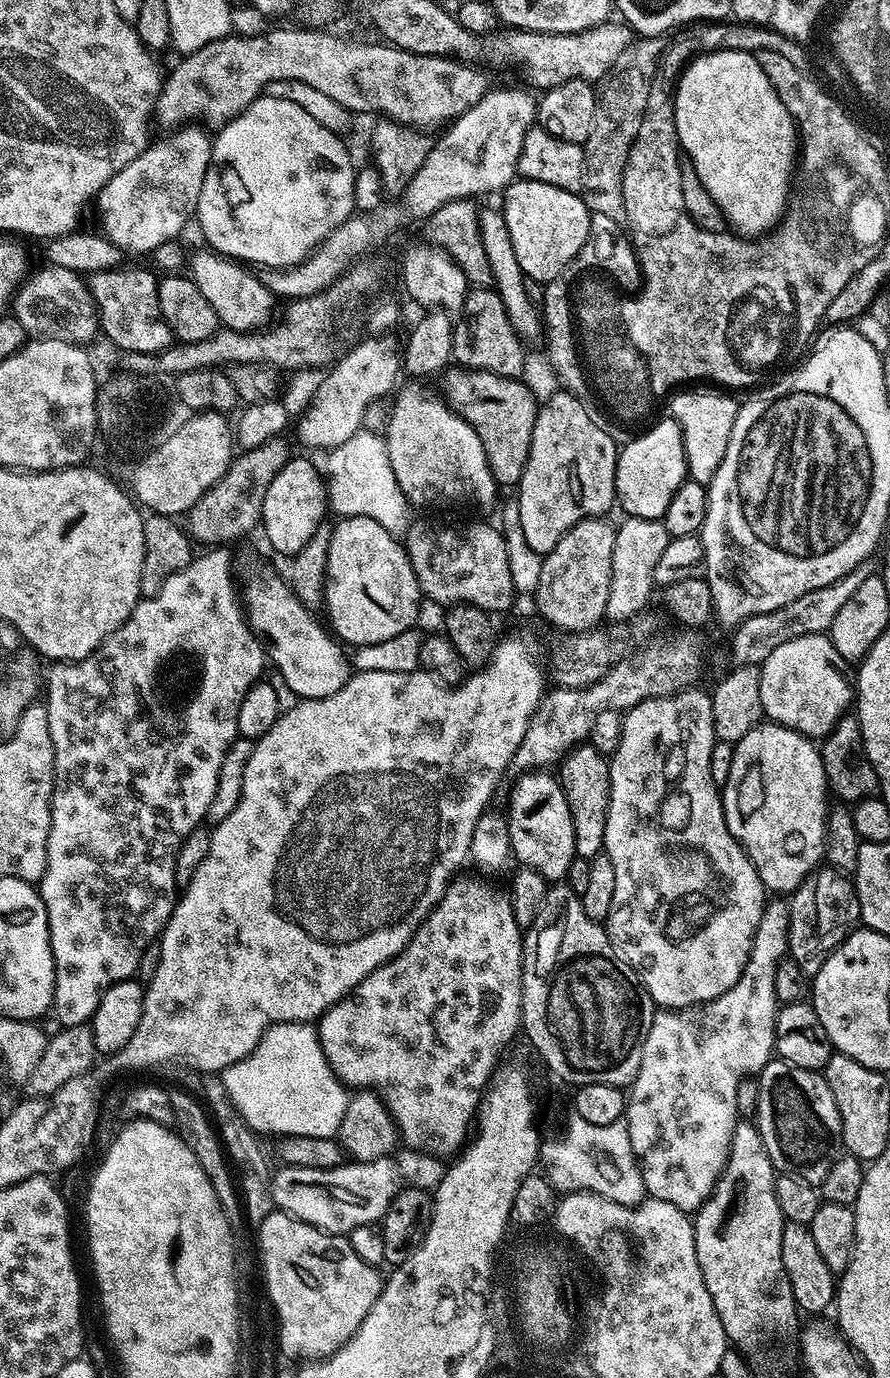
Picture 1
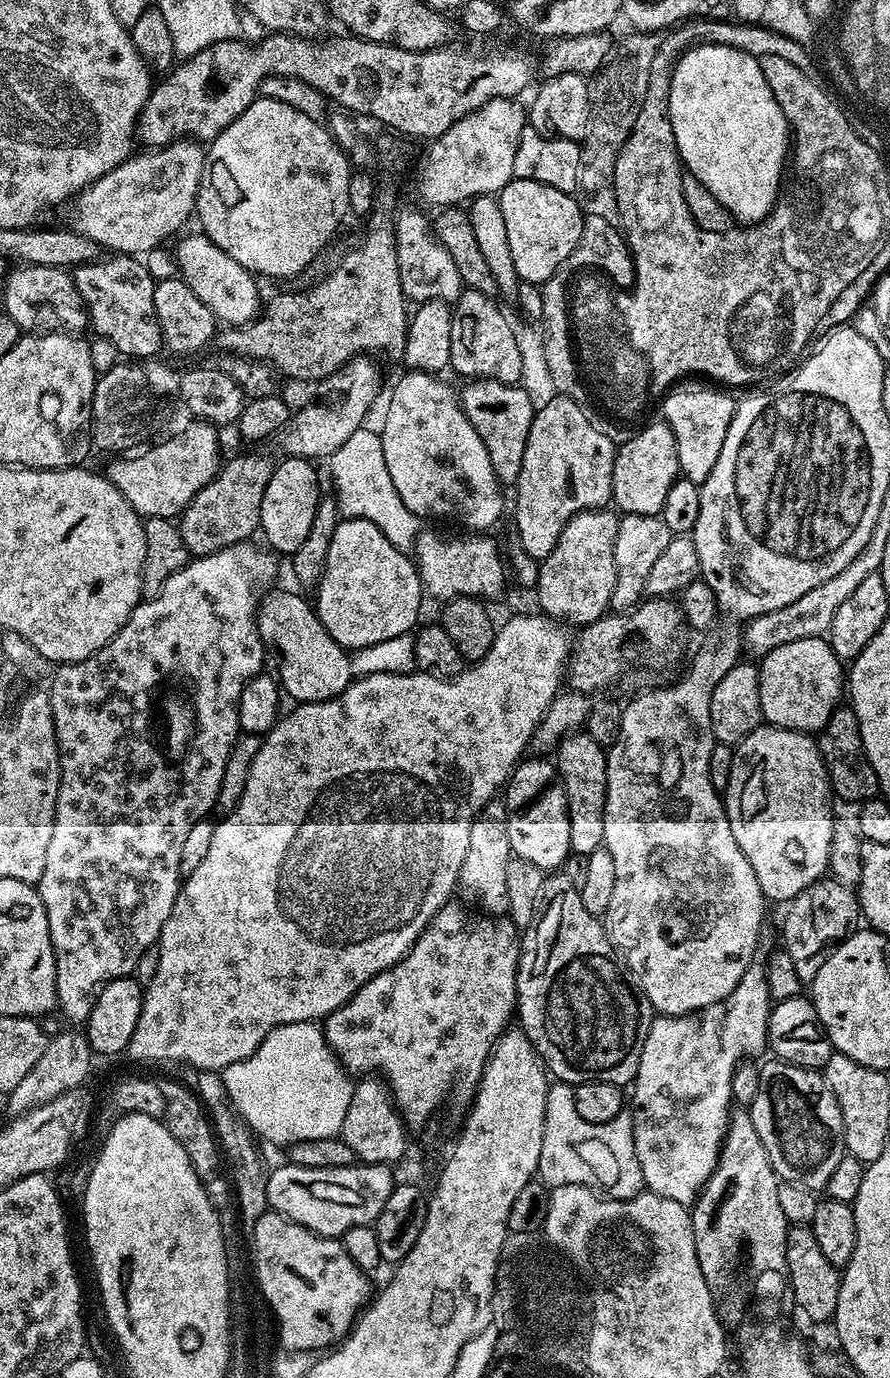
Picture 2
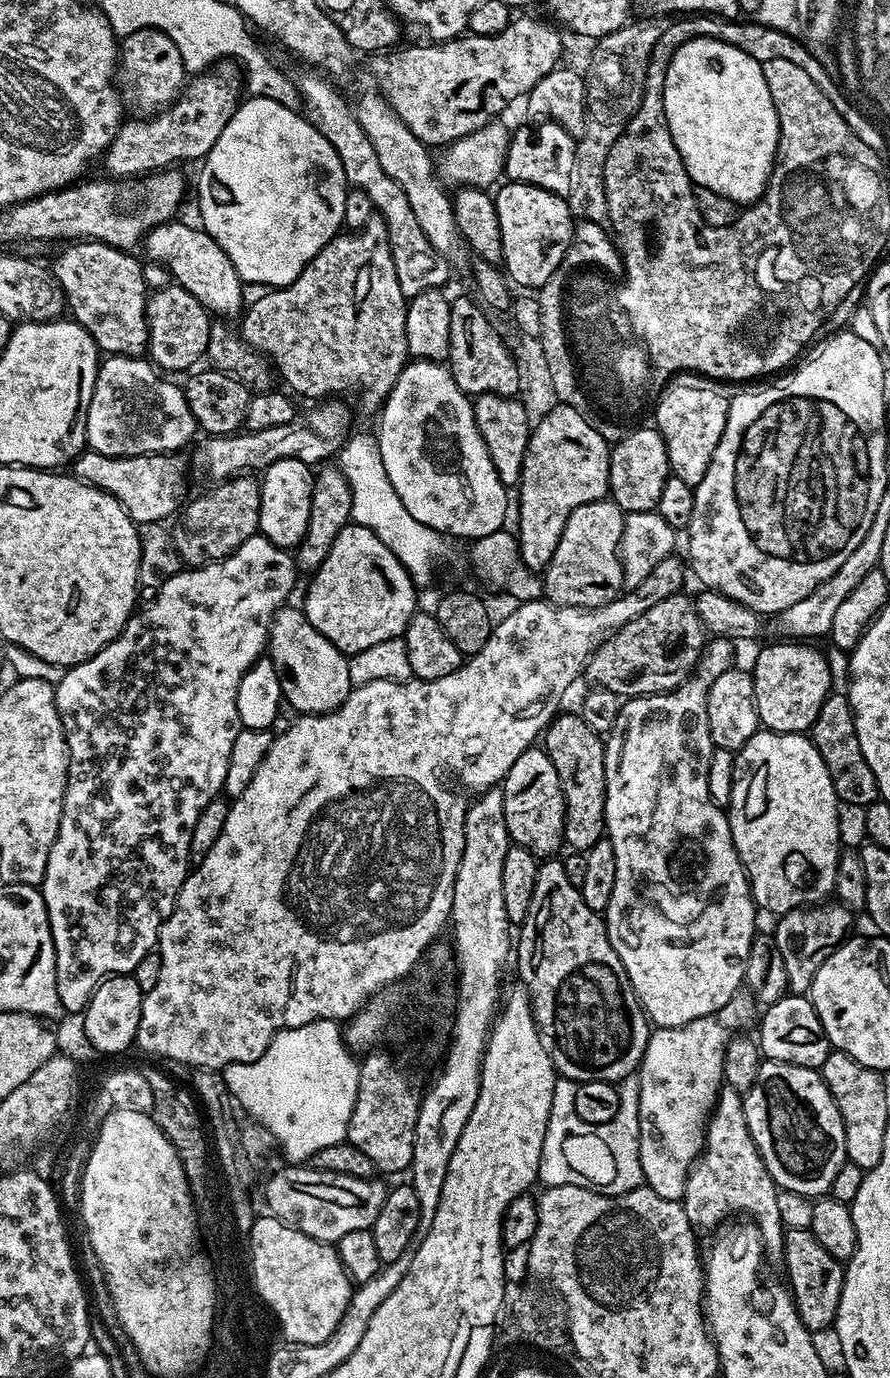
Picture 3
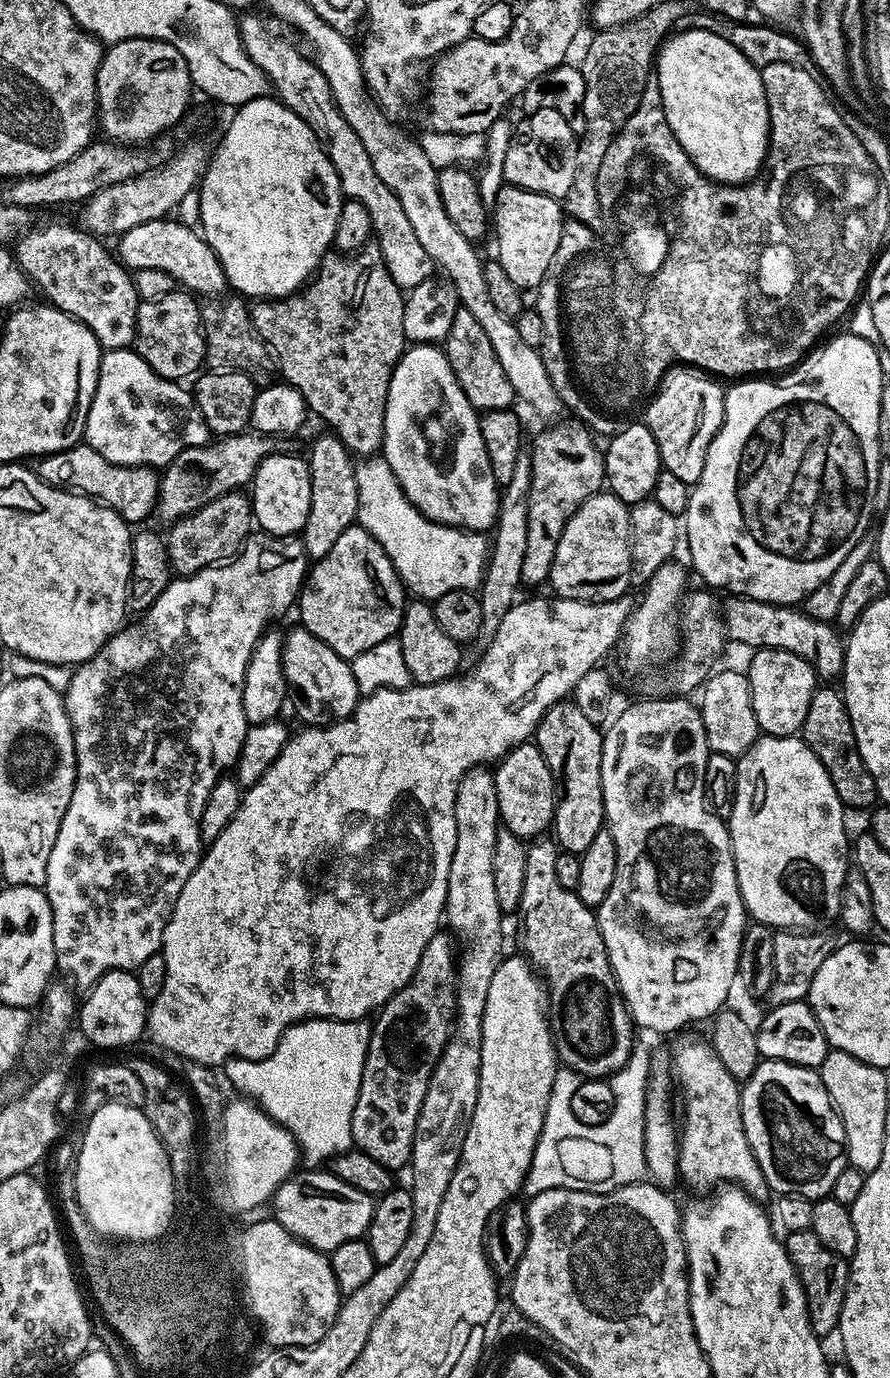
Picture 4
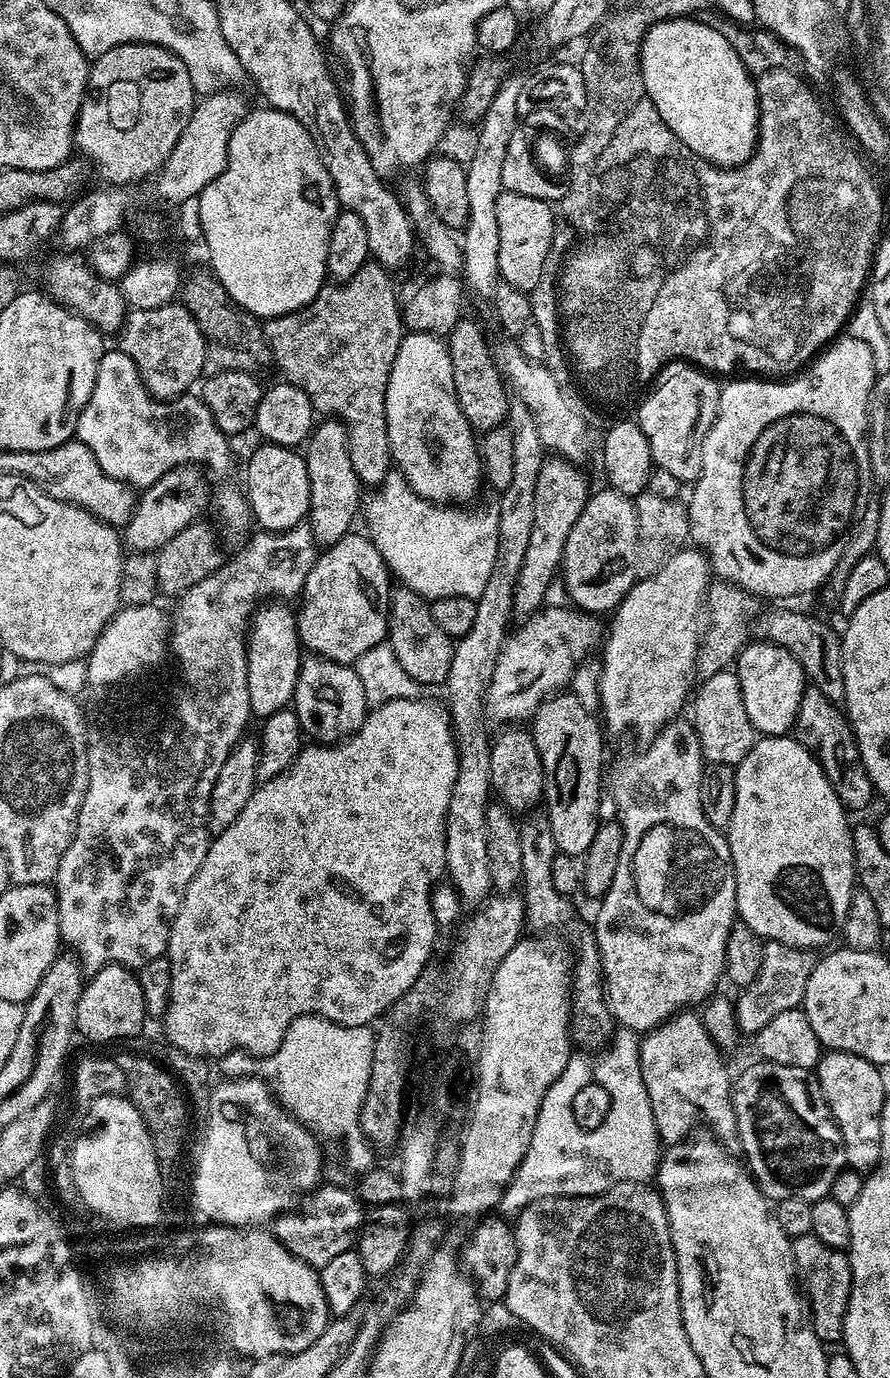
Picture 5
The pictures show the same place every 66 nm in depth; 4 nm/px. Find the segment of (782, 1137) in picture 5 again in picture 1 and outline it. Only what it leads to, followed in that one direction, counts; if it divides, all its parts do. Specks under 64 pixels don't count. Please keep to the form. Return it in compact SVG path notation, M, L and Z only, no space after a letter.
M779 1058L769 1060L758 1074L758 1079L760 1093L754 1123L760 1129L762 1142L766 1142L772 1165L776 1167L777 1173L789 1172L806 1178L806 1182L811 1184L823 1185L830 1166L842 1152L842 1118L838 1114L838 1106L834 1106L834 1094L830 1094L830 1086L819 1071L787 1064Z

